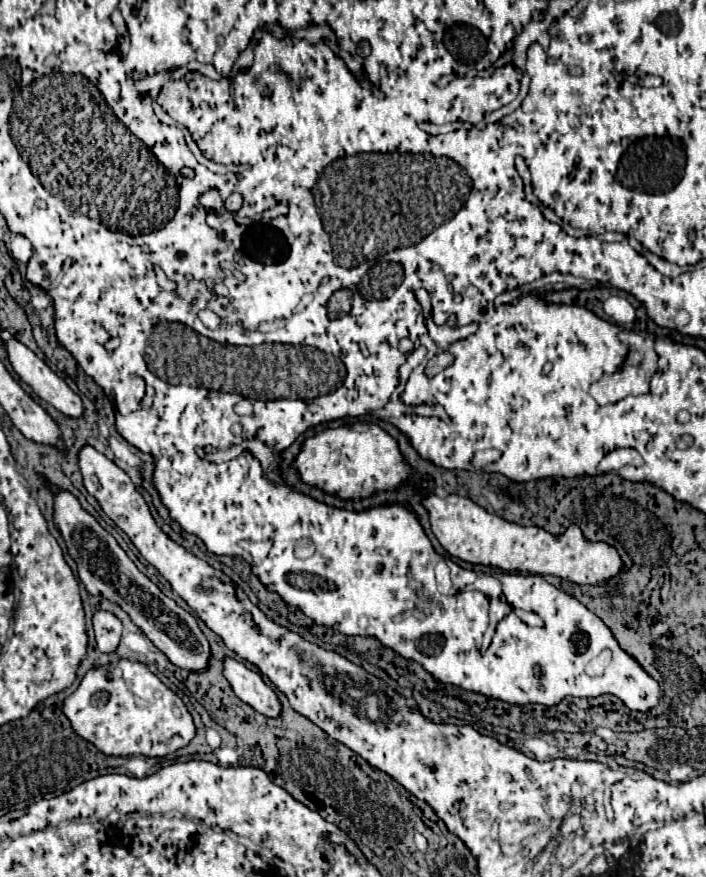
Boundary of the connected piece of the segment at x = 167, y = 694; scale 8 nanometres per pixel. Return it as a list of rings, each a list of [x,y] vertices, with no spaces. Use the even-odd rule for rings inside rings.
[[[119,660],[111,672],[105,672],[103,668],[89,670],[79,688],[65,700],[63,712],[81,738],[109,756],[141,754],[163,758],[187,746],[195,736],[193,718],[181,698],[141,662]],[[95,692],[107,692],[107,702],[95,706]]]

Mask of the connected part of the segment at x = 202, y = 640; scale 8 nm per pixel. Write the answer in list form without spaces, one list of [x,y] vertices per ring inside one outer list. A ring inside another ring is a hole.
[[[39,474],[43,480],[43,486],[53,492],[53,522],[57,530],[61,532],[69,556],[77,564],[77,574],[81,582],[85,584],[87,592],[91,596],[105,596],[109,602],[119,604],[131,618],[131,622],[179,668],[203,672],[209,666],[209,642],[205,634],[199,630],[197,620],[187,610],[179,608],[175,600],[167,598],[139,568],[133,564],[133,560],[125,554],[125,550],[117,544],[117,540],[101,528],[101,524],[81,508],[79,500],[67,492],[49,482],[45,476]]]

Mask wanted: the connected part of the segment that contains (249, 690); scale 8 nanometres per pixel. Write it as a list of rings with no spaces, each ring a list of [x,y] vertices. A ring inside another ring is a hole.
[[[223,658],[223,674],[229,680],[231,688],[235,690],[237,698],[245,704],[255,708],[265,716],[279,716],[281,704],[273,688],[269,688],[257,672],[251,672],[245,664],[237,662],[235,658]]]

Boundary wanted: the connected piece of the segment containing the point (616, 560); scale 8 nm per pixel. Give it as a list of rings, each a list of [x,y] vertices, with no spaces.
[[[417,488],[417,492],[425,494],[421,498],[421,504],[429,512],[431,530],[433,530],[435,538],[439,540],[439,544],[451,556],[461,558],[465,562],[493,566],[493,568],[501,568],[505,572],[523,572],[523,574],[539,574],[539,576],[551,574],[551,576],[559,576],[559,578],[563,578],[567,582],[573,582],[573,584],[595,584],[595,586],[607,586],[613,576],[627,570],[623,566],[623,560],[621,560],[617,548],[613,548],[607,542],[587,540],[577,524],[571,524],[569,532],[565,532],[561,536],[555,536],[555,534],[551,534],[551,532],[547,532],[543,528],[537,528],[537,526],[517,526],[517,524],[511,524],[507,520],[501,520],[499,516],[485,512],[481,506],[477,506],[475,502],[471,502],[469,498],[463,498],[463,496],[437,498],[433,494],[427,494],[423,488]]]

